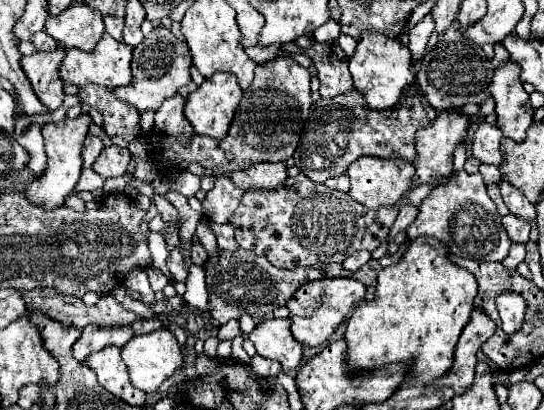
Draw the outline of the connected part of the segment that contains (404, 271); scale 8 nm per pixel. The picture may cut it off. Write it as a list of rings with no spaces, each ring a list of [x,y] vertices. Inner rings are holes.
[[[420,237],[410,243],[410,249],[404,257],[378,273],[376,297],[358,305],[352,317],[346,323],[344,339],[348,343],[346,351],[346,369],[350,373],[356,371],[372,371],[376,365],[384,367],[388,363],[408,363],[414,365],[408,379],[410,381],[432,381],[434,377],[442,377],[446,369],[454,363],[454,349],[464,325],[470,319],[474,309],[474,297],[478,291],[478,283],[468,269],[454,265],[448,259],[448,247],[445,243],[432,237]]]

